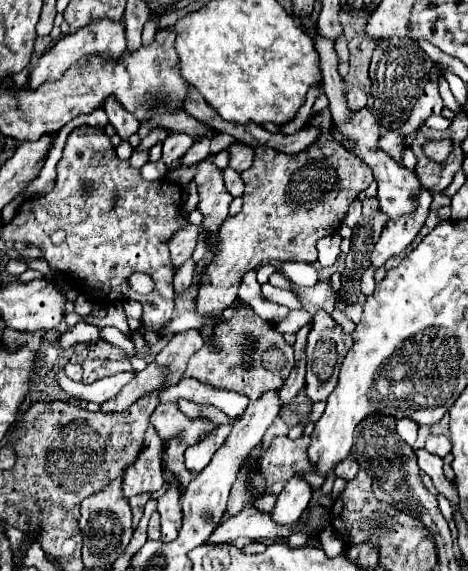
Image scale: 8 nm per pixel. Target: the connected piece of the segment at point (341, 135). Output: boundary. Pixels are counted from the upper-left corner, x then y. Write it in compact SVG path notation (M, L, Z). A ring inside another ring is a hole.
M315 21L311 23L311 31L309 37L315 41L315 49L321 57L321 77L323 77L323 89L325 95L329 97L329 111L331 111L331 135L337 143L341 143L349 153L353 153L355 157L359 157L371 171L373 177L379 185L377 191L377 199L379 199L379 207L381 213L385 213L389 219L399 219L399 217L409 217L411 213L415 213L415 193L419 193L419 189L423 189L417 173L413 169L403 167L401 161L393 159L389 153L379 149L379 119L373 115L373 111L364 107L360 111L351 111L347 107L347 99L345 99L345 81L341 79L341 75L337 73L337 53L333 49L333 41L331 39L323 39L315 33Z

